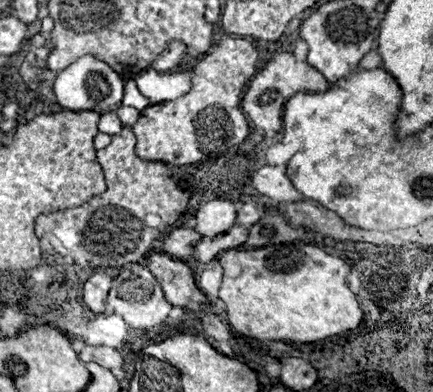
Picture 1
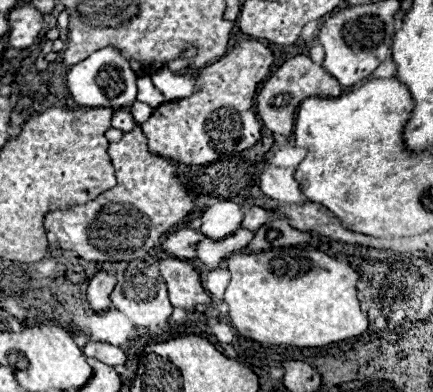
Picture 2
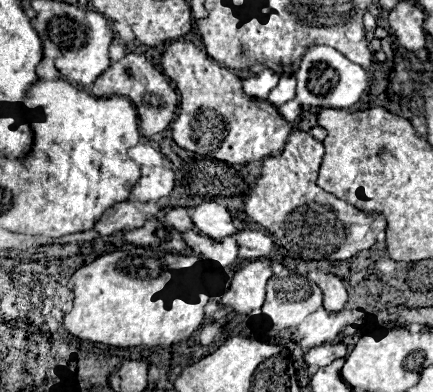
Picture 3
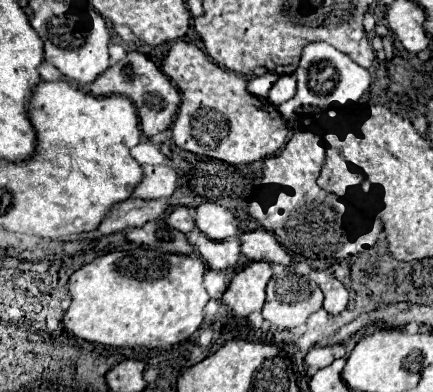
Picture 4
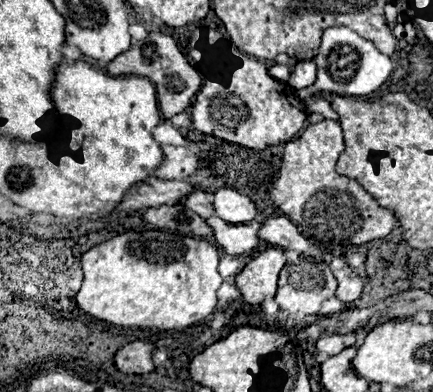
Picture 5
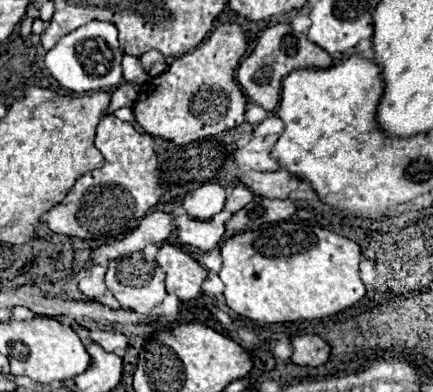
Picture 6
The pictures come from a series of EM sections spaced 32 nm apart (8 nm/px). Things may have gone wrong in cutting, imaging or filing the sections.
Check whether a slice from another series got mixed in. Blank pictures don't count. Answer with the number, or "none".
none

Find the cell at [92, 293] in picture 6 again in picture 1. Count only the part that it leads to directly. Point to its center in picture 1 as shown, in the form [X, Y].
[96, 291]

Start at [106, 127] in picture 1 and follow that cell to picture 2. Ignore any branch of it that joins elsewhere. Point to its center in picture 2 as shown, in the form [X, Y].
[122, 120]

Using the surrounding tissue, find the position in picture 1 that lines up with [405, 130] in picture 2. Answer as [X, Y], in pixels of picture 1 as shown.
[393, 121]

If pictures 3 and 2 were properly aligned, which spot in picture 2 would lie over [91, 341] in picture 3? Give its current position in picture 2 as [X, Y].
[341, 341]

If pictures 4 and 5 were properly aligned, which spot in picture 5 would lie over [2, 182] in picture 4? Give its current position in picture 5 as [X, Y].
[19, 159]

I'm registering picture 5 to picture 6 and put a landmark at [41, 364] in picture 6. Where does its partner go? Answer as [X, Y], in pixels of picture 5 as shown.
[400, 368]

